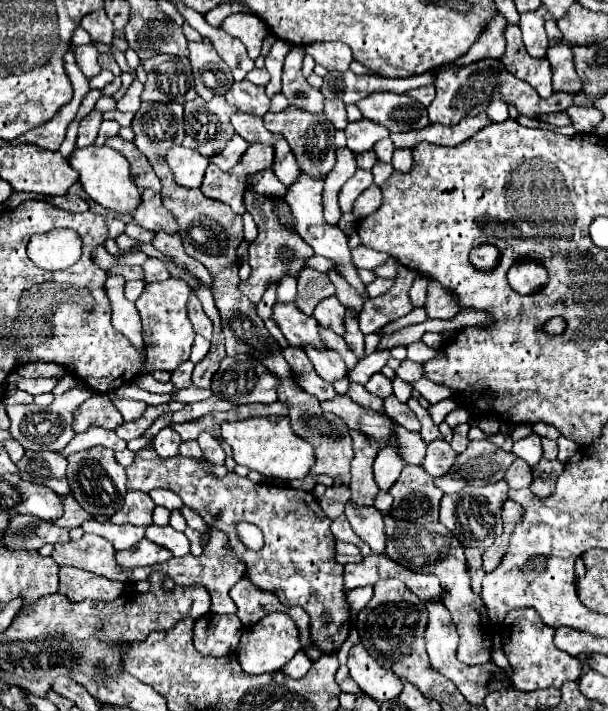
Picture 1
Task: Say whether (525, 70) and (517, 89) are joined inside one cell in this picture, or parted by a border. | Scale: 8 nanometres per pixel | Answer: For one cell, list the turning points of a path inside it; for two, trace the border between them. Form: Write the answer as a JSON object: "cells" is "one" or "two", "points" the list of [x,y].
{"cells":"two","points":[[500,59],[500,62],[516,78],[530,84],[538,92],[540,98],[548,99],[553,94],[553,91]]}

